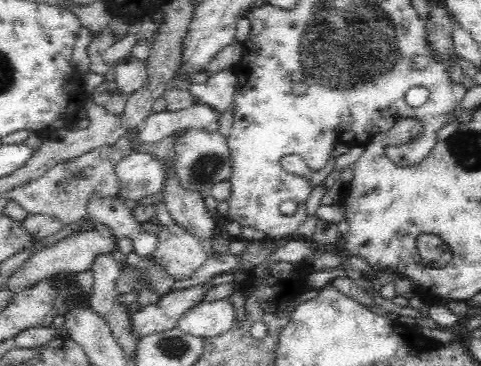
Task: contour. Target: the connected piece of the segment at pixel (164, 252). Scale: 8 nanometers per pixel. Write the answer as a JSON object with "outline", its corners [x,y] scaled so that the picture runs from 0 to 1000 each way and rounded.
{"outline":[[[328,612],[328,675],[318,710],[341,730],[362,770],[393,762],[432,708],[428,667],[368,612]]]}

